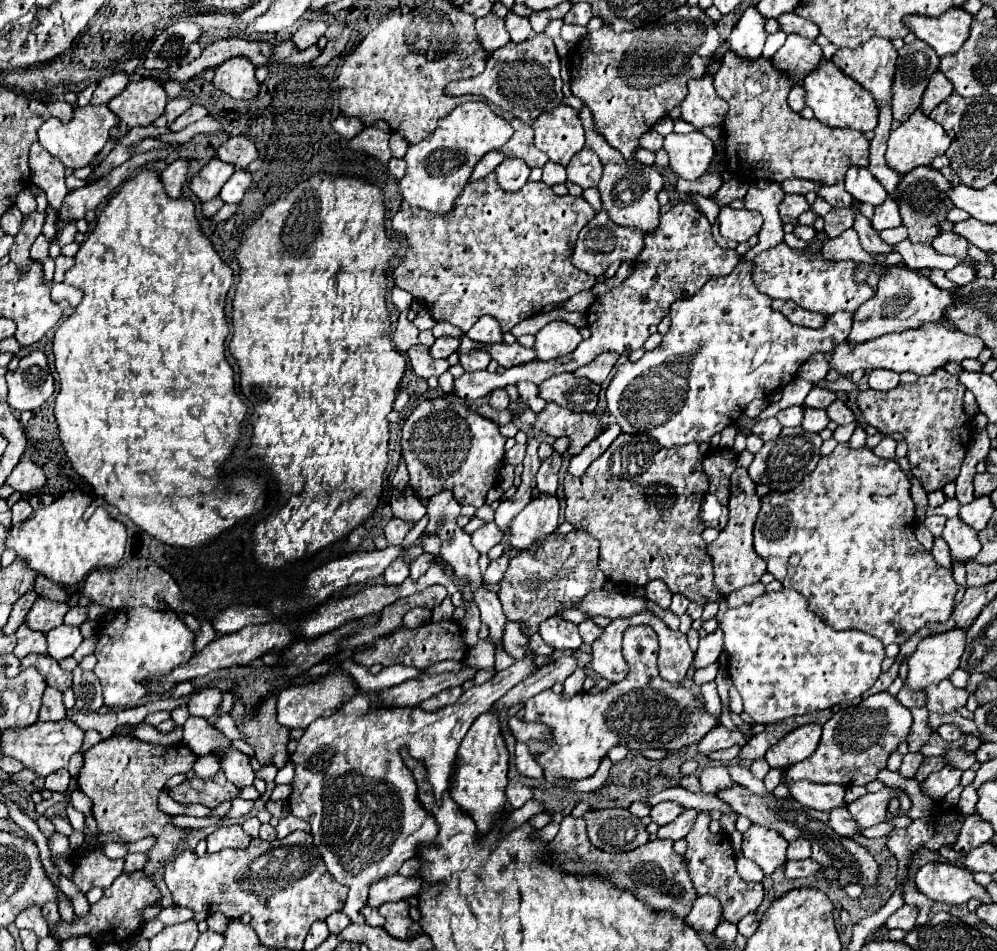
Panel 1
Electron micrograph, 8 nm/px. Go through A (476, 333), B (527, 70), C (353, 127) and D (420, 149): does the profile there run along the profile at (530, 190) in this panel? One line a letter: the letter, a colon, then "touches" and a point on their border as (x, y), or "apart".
A: touches (492, 317)
B: apart
C: apart
D: touches (435, 211)

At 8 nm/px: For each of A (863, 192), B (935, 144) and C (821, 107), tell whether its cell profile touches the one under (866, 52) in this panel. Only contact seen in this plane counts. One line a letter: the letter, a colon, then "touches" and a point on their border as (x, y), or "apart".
A: touches (878, 181)
B: touches (885, 159)
C: touches (862, 87)

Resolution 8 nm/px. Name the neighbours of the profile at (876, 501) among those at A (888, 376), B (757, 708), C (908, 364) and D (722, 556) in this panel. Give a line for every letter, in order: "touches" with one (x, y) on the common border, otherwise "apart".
A: apart
B: touches (827, 623)
C: apart
D: touches (753, 537)

